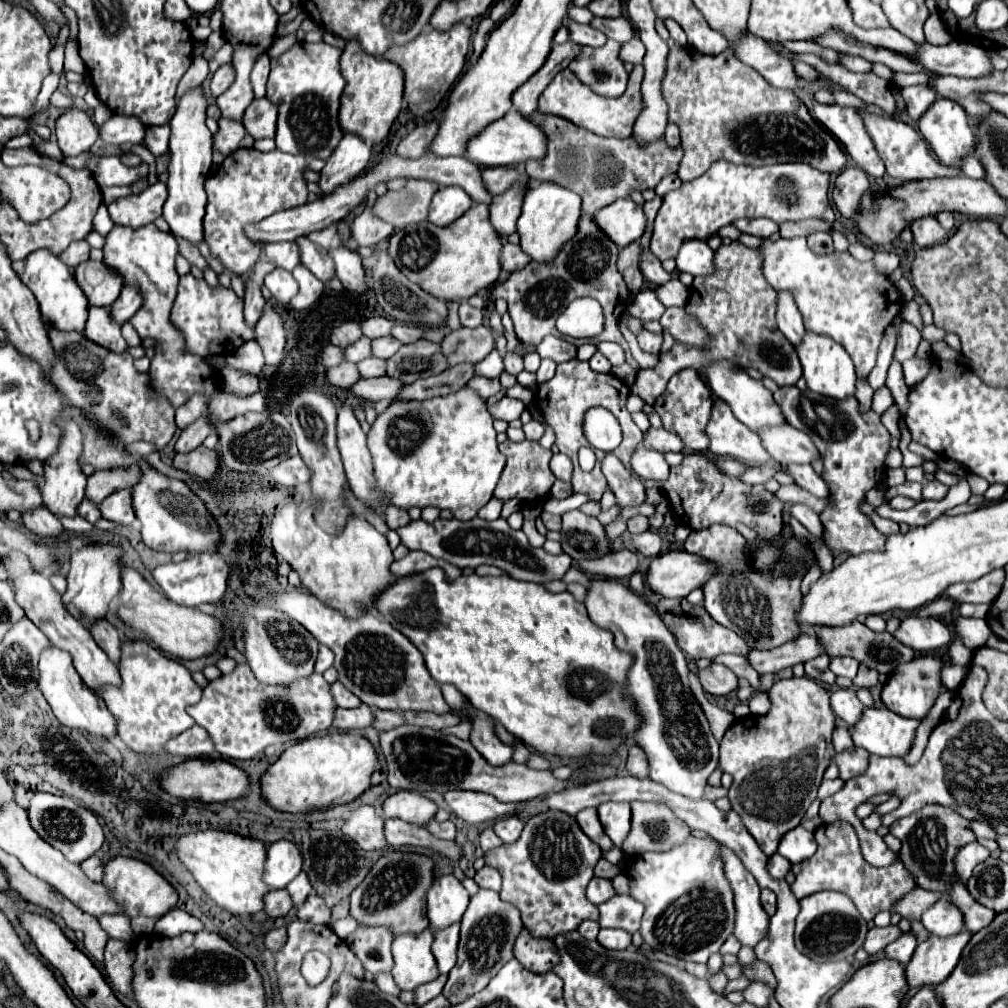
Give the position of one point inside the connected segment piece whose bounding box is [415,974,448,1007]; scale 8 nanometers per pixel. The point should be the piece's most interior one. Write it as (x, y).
(422, 994)

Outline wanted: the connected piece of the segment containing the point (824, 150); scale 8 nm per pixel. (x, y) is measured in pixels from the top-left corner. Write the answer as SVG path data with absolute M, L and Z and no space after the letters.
M667 39L667 71L661 83L669 105L669 121L681 131L683 161L677 175L681 181L701 177L711 163L725 159L735 165L809 163L819 171L837 173L845 167L839 143L821 127L791 89L769 85L753 67L741 63L729 49L721 55L705 55L689 45Z

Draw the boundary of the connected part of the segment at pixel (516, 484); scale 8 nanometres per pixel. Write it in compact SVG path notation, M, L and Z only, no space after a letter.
M505 441L505 443L499 445L499 449L507 457L507 463L505 463L501 479L497 483L495 497L501 499L501 501L509 501L509 499L517 497L517 499L521 499L525 503L531 503L535 499L543 499L545 493L549 493L551 485L555 483L555 475L549 469L551 449L543 449L535 441L521 441L521 443Z

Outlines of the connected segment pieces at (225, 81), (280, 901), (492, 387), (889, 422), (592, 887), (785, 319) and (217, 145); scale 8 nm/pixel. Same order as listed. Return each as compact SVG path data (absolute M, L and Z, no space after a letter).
M231 63L221 65L221 67L215 71L213 79L211 79L211 93L213 93L215 97L219 97L219 95L233 83L233 79L235 79L235 69L231 67Z
M275 889L275 891L269 891L265 895L265 911L277 919L277 917L285 917L293 907L293 901L291 901L291 895L285 891L285 889Z
M473 377L467 385L473 387L483 399L489 399L491 395L495 395L495 393L499 393L503 389L499 379L487 379L487 377Z
M893 403L885 413L883 413L883 425L887 427L887 431L893 435L893 437L897 437L899 439L899 427L897 427L897 421L899 421L899 409L897 409L897 405Z
M593 877L591 883L587 885L587 899L593 905L601 905L607 899L611 899L615 895L615 889L611 885L611 879L601 879L601 877Z
M779 291L777 293L777 327L781 329L781 333L793 343L797 345L803 335L805 335L805 327L803 327L803 317L797 309L795 297L791 291Z
M219 119L219 131L213 135L213 149L219 151L223 157L227 157L239 149L243 137L245 137L243 123Z

